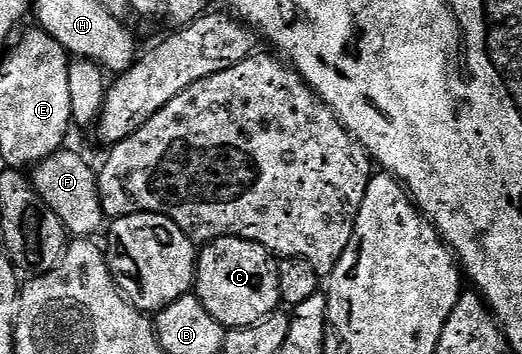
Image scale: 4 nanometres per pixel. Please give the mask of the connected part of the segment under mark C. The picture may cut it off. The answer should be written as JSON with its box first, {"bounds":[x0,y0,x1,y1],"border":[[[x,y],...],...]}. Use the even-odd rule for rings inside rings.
{"bounds":[194,236,281,330],"border":[[[237,236],[207,241],[196,258],[194,295],[225,330],[254,326],[281,307],[277,257],[262,245]]]}

